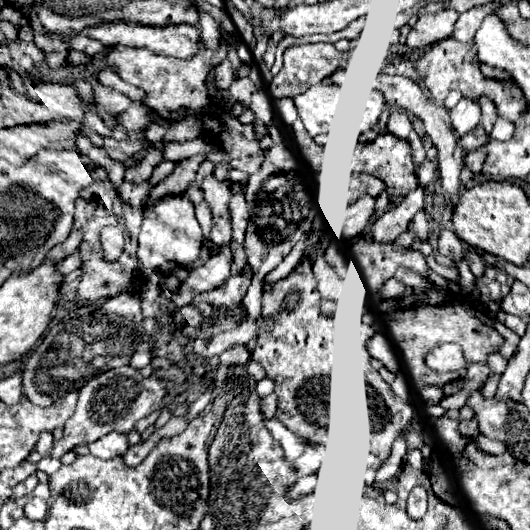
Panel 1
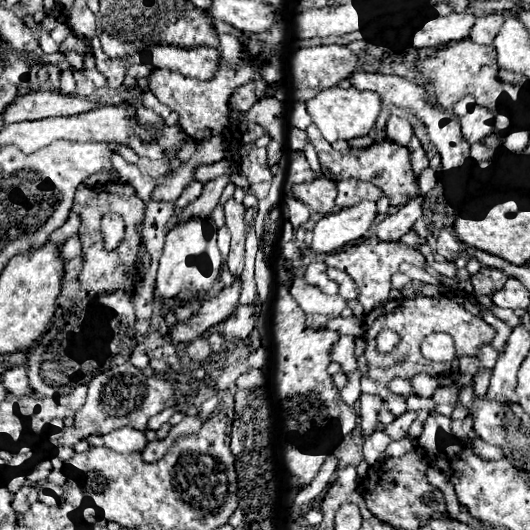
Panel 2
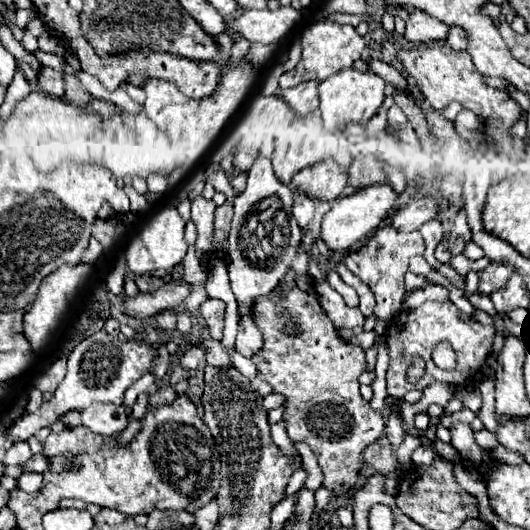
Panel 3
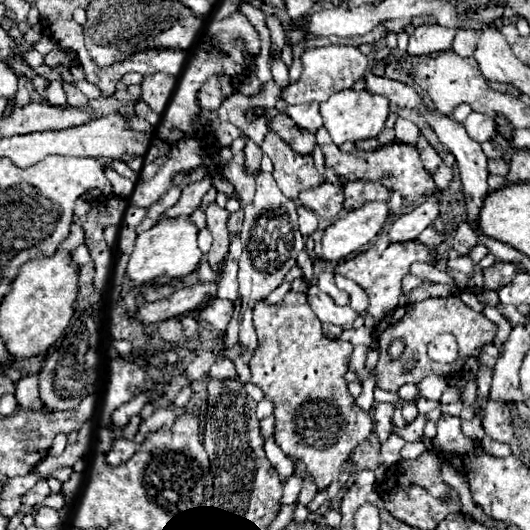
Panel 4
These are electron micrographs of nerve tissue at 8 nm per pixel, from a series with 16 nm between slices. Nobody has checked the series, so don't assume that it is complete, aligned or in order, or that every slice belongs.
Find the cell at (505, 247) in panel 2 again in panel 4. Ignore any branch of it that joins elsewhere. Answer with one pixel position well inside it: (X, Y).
(527, 216)

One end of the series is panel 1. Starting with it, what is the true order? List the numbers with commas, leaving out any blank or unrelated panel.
1, 2, 4, 3

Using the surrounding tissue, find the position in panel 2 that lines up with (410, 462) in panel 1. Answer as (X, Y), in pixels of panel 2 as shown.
(340, 479)

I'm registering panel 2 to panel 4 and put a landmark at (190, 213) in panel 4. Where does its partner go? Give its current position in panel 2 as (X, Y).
(212, 209)

